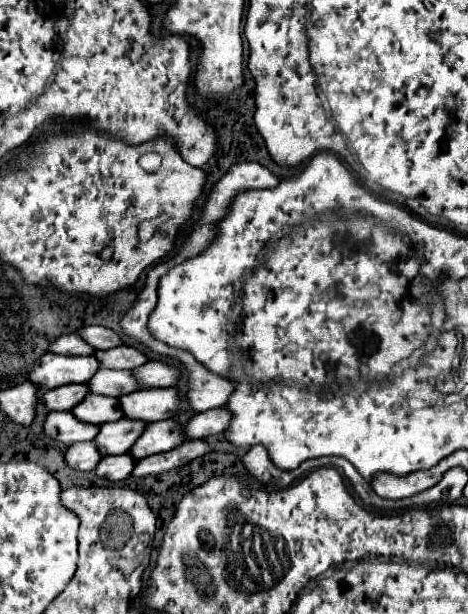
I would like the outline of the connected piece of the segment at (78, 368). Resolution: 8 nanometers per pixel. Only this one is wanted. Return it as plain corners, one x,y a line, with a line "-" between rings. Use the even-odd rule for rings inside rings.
45,354
39,364
29,374
29,380
41,388
59,388
65,384
81,384
89,382
99,368
97,356
59,356
59,354

